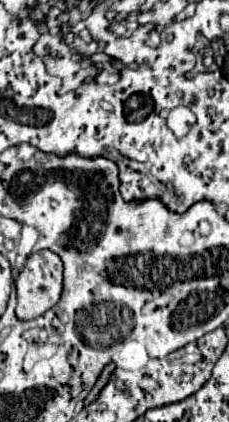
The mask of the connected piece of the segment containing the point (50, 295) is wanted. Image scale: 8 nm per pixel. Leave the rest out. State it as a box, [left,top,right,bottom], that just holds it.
[17,249,63,321]

